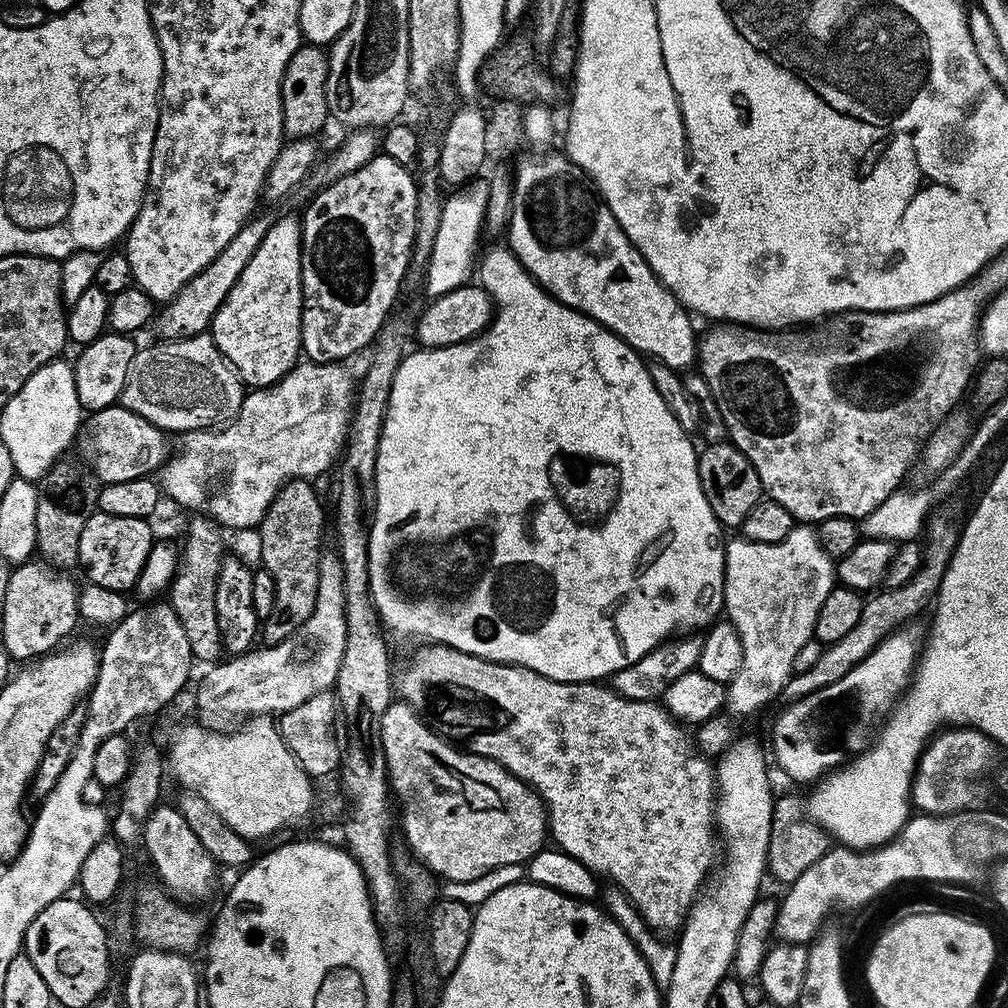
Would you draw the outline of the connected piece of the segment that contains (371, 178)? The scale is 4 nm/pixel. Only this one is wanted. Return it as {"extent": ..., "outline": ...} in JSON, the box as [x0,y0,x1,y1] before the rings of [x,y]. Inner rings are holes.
{"extent":[300,154,418,364],"outline":[[[377,154],[353,173],[338,178],[334,183],[326,186],[308,201],[302,213],[303,221],[303,252],[301,254],[301,290],[304,291],[304,307],[301,310],[300,347],[303,355],[315,364],[339,364],[348,362],[355,352],[360,352],[375,341],[384,321],[389,319],[392,303],[400,292],[400,283],[404,275],[409,275],[412,259],[412,243],[416,237],[416,207],[418,206],[418,180],[411,176],[405,165],[394,162],[394,158]]]}

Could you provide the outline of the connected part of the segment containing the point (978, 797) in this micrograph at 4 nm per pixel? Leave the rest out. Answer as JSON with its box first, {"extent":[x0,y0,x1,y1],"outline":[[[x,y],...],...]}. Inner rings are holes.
{"extent":[912,726,998,816],"outline":[[[949,726],[928,741],[912,777],[912,799],[921,813],[930,816],[954,815],[955,812],[983,809],[989,802],[984,779],[997,767],[998,745],[976,728]]]}

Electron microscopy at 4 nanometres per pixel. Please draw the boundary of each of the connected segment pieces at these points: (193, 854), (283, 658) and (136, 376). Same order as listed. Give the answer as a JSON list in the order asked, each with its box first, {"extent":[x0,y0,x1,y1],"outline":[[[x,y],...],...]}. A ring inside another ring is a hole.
[{"extent":[142,803,218,902],"outline":[[[161,803],[148,813],[144,821],[142,833],[142,845],[148,851],[152,864],[160,874],[159,883],[173,897],[184,902],[196,902],[192,900],[204,900],[216,888],[216,869],[218,864],[211,854],[203,848],[198,835],[190,828],[186,818],[176,806]]]},{"extent":[196,550,347,732],"outline":[[[334,550],[323,551],[319,560],[318,598],[311,618],[285,640],[264,646],[268,648],[257,647],[255,650],[249,650],[239,658],[213,663],[207,669],[209,672],[204,676],[204,685],[196,692],[196,712],[204,716],[203,723],[207,727],[214,732],[228,732],[241,727],[249,718],[279,717],[295,707],[302,706],[304,702],[310,702],[310,698],[315,695],[327,693],[337,683],[347,638],[345,582],[346,576],[339,553]]]},{"extent":[119,335,246,434],"outline":[[[211,335],[185,336],[159,343],[141,347],[134,354],[130,370],[126,370],[126,386],[119,403],[168,434],[219,429],[231,423],[239,414],[246,385],[220,355]]]}]

